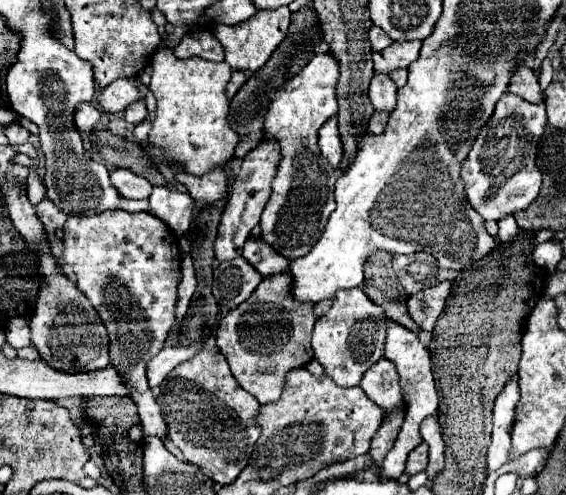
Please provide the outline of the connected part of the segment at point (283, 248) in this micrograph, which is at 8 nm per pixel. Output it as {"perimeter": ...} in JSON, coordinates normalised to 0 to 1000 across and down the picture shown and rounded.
{"perimeter":[[[580,103],[558,107],[548,127],[505,168],[502,180],[481,188],[466,277],[491,281],[498,293],[498,325],[481,370],[481,398],[459,442],[466,483],[502,519],[523,523],[548,511],[565,483],[583,430],[590,426],[594,345],[569,321],[562,301],[562,261],[597,228],[594,160],[597,127]]]}

